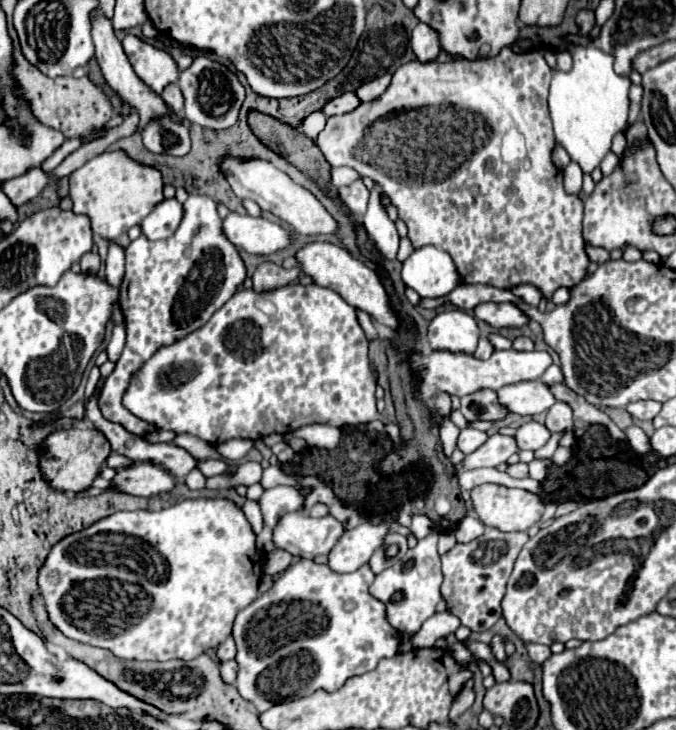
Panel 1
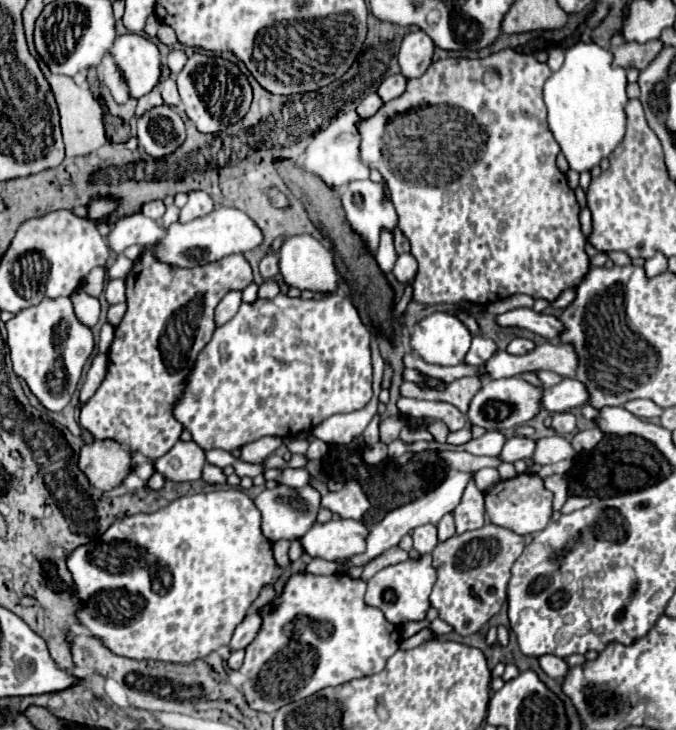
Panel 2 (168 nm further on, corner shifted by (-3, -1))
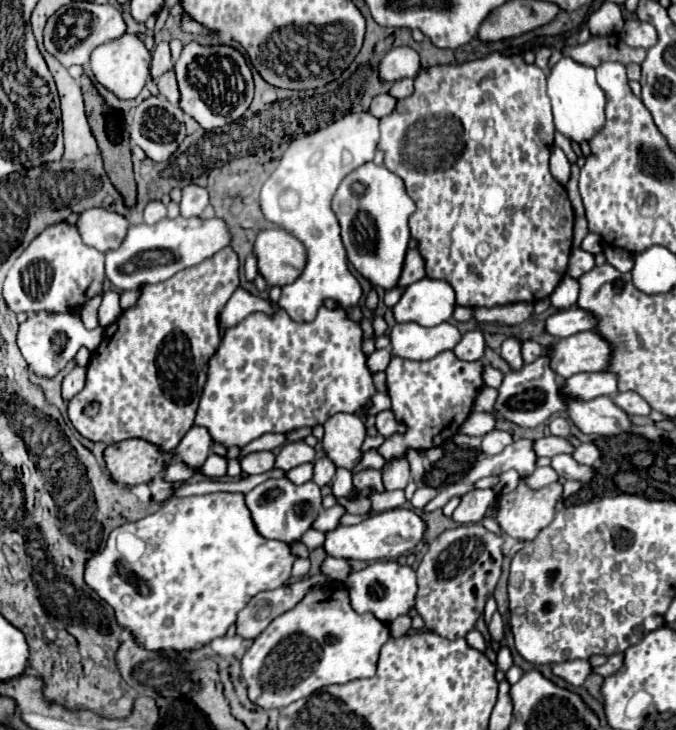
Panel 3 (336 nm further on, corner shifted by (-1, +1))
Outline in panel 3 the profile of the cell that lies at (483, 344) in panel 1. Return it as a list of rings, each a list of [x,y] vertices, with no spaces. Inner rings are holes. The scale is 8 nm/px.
[[[468,331],[456,345],[454,355],[464,361],[480,361],[484,359],[484,351],[486,351],[484,335],[480,331]]]

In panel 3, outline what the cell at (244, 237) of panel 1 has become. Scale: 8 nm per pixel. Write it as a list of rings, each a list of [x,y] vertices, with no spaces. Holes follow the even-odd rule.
[[[176,217],[162,219],[156,225],[134,225],[128,229],[126,239],[116,251],[106,253],[106,275],[116,289],[128,291],[138,289],[146,283],[158,283],[174,273],[198,265],[208,257],[216,255],[220,249],[228,247],[232,241],[230,227],[224,219],[200,219],[200,217]]]

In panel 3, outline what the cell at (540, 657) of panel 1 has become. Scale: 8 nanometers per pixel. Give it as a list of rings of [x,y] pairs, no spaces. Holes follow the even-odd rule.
[[[564,661],[564,665],[552,665],[552,673],[562,677],[574,687],[584,685],[586,677],[590,675],[590,663],[588,661]]]

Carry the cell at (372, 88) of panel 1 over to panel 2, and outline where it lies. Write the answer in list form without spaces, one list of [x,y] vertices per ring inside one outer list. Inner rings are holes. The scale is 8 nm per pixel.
[[[392,75],[388,77],[380,89],[378,89],[378,95],[382,97],[382,101],[390,101],[394,97],[400,97],[404,91],[406,91],[407,79],[402,75]]]

